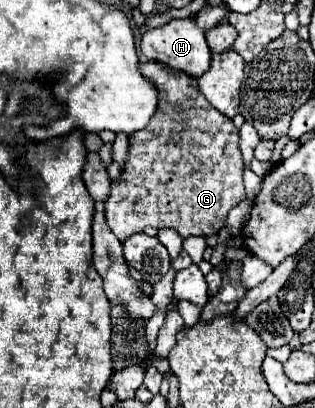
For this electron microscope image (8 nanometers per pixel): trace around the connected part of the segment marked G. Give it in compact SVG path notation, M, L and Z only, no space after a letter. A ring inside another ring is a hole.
M144 62L140 70L158 86L158 114L146 130L128 138L128 160L106 200L106 222L120 242L146 226L172 228L182 238L212 236L226 224L228 212L246 196L238 128L232 118L208 102L198 104L196 78L170 72L160 62Z

